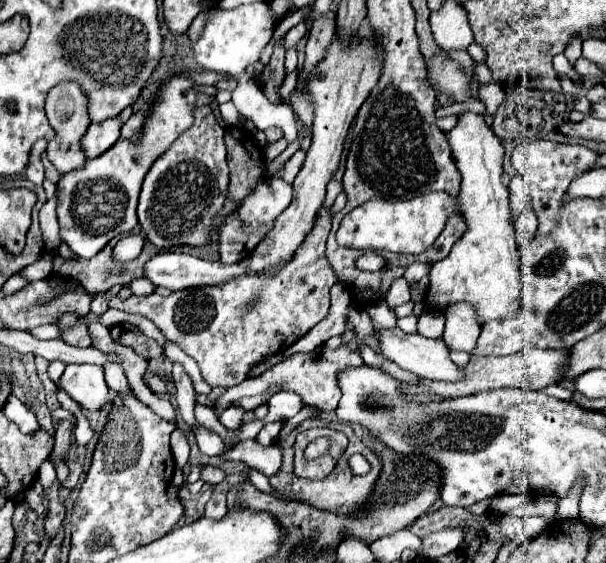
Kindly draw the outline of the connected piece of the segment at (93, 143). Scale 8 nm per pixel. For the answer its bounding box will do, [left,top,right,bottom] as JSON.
[81,118,123,158]

